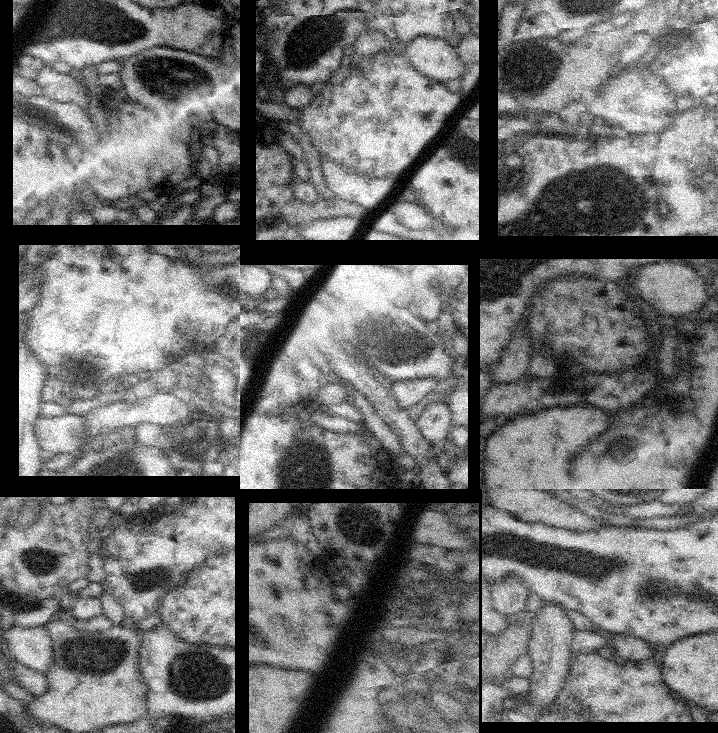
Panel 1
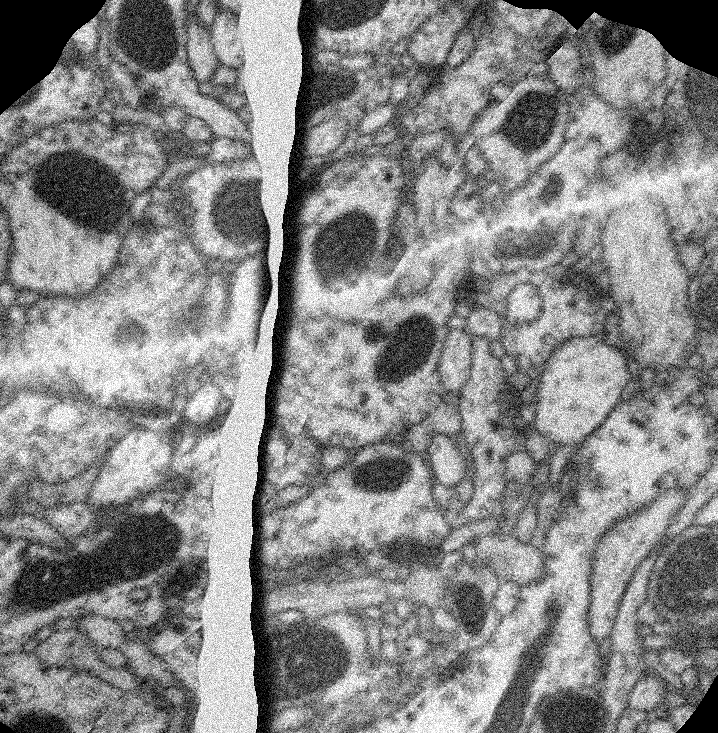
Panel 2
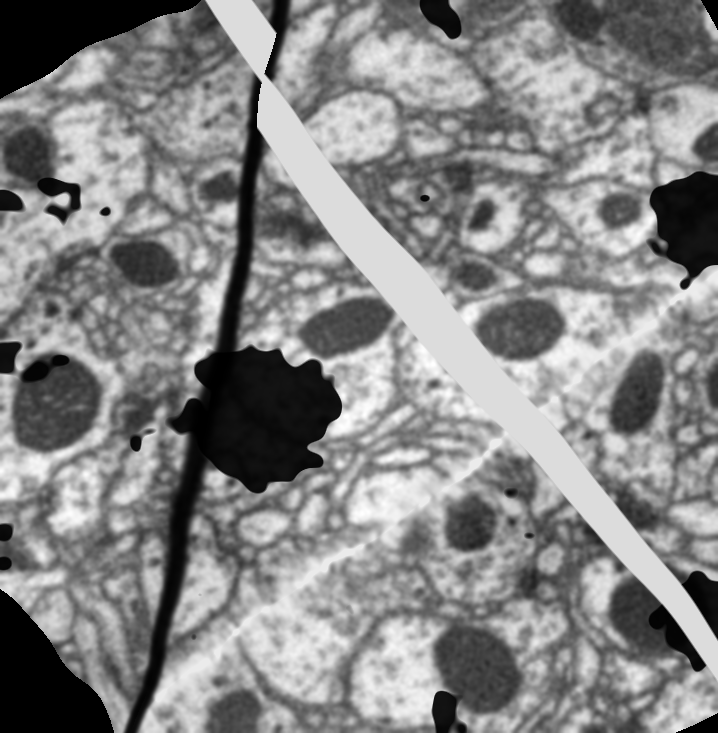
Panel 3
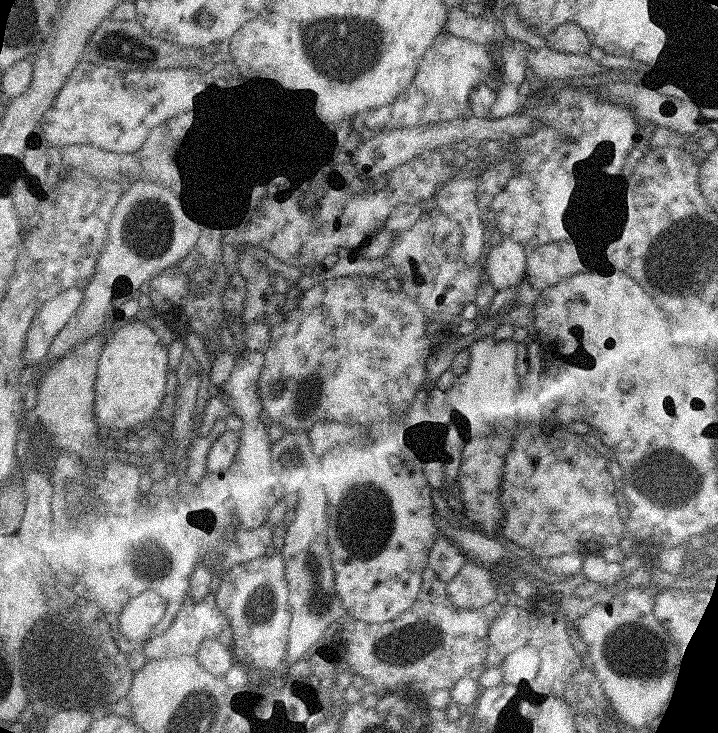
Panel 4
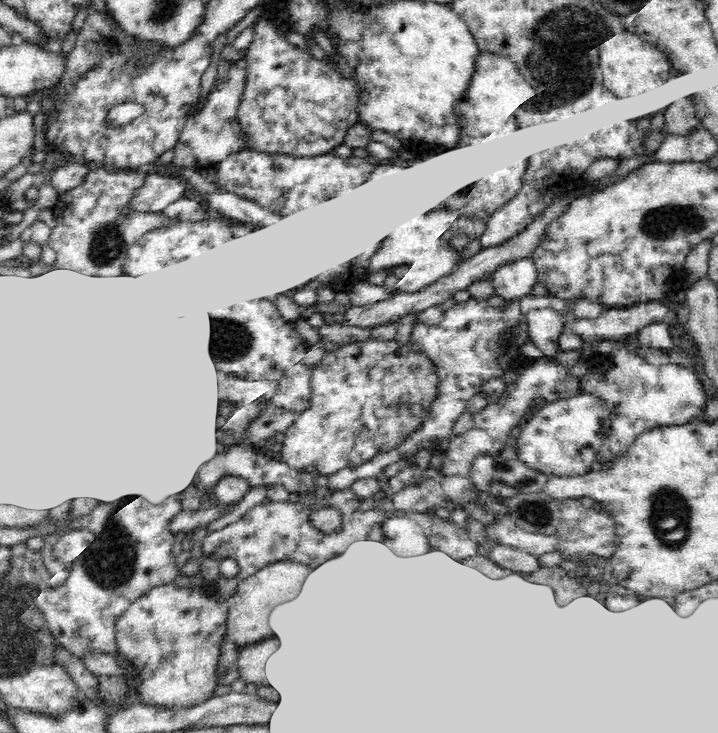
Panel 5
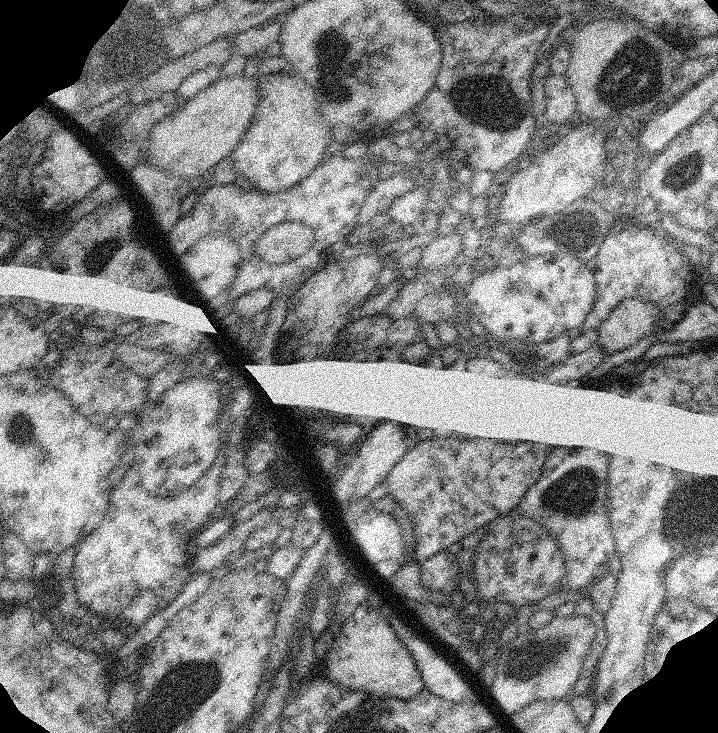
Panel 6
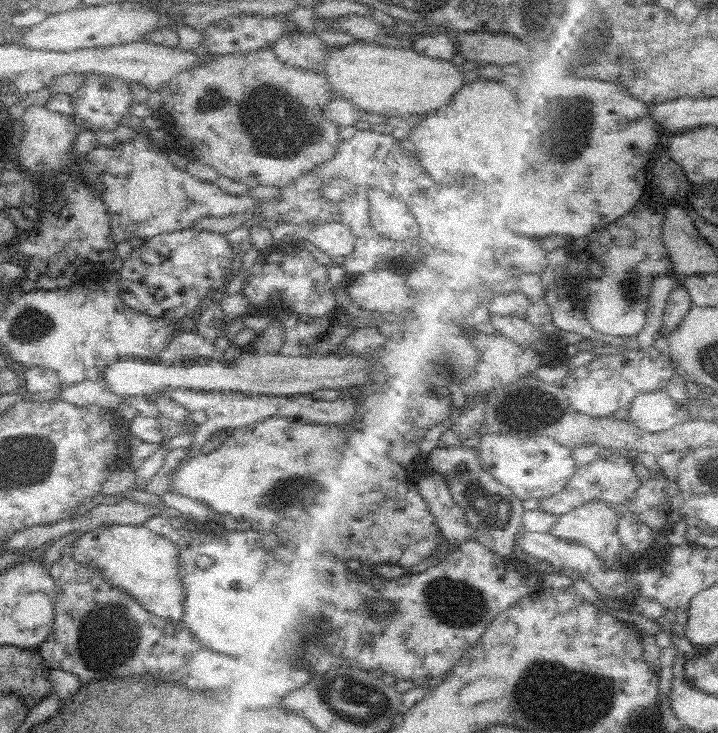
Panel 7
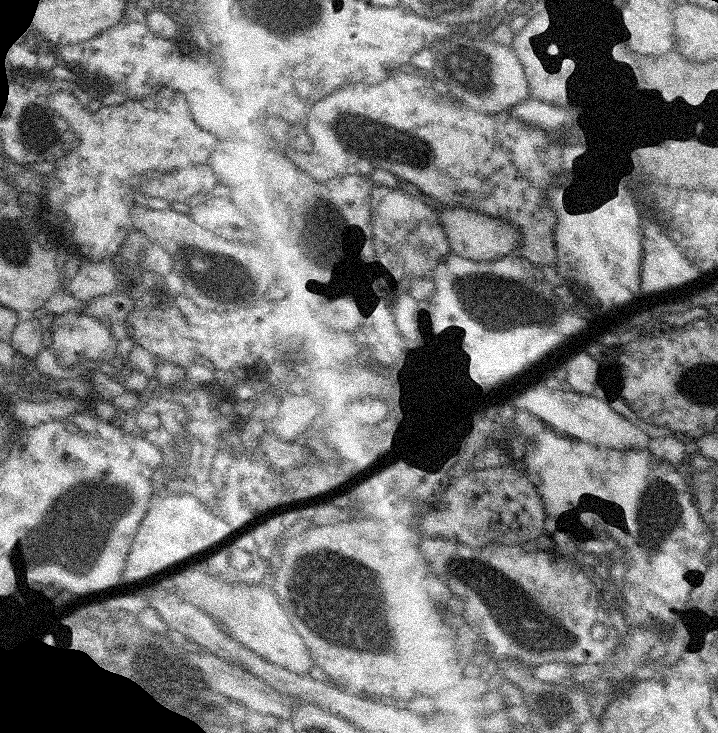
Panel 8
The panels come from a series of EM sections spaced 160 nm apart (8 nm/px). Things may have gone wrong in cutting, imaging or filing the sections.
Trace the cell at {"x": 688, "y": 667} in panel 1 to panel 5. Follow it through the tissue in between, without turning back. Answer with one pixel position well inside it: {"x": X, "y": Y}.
{"x": 274, "y": 599}

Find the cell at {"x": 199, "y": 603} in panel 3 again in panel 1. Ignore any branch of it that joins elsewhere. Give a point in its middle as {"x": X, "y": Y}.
{"x": 673, "y": 288}

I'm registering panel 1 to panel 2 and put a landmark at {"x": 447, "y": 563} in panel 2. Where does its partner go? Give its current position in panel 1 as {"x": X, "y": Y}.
{"x": 509, "y": 670}

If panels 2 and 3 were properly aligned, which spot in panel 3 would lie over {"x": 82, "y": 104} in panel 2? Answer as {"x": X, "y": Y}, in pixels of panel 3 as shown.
{"x": 576, "y": 675}

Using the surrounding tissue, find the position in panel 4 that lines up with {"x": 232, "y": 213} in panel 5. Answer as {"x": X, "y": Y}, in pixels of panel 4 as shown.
{"x": 445, "y": 517}

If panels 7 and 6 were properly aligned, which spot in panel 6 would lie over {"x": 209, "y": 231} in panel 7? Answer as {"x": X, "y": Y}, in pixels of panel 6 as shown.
{"x": 180, "y": 368}

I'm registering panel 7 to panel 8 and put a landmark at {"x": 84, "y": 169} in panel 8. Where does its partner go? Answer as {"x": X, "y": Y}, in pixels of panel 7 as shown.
{"x": 680, "y": 458}

